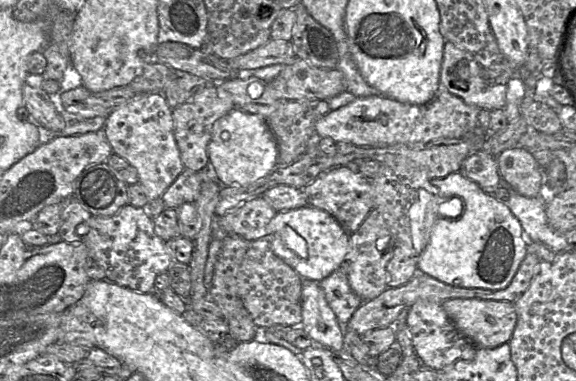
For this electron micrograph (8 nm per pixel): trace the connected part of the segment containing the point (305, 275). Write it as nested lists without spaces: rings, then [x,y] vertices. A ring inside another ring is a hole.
[[[308,204],[301,208],[277,212],[269,224],[267,239],[274,254],[291,266],[303,280],[320,282],[343,264],[349,251],[350,235],[332,215]]]

